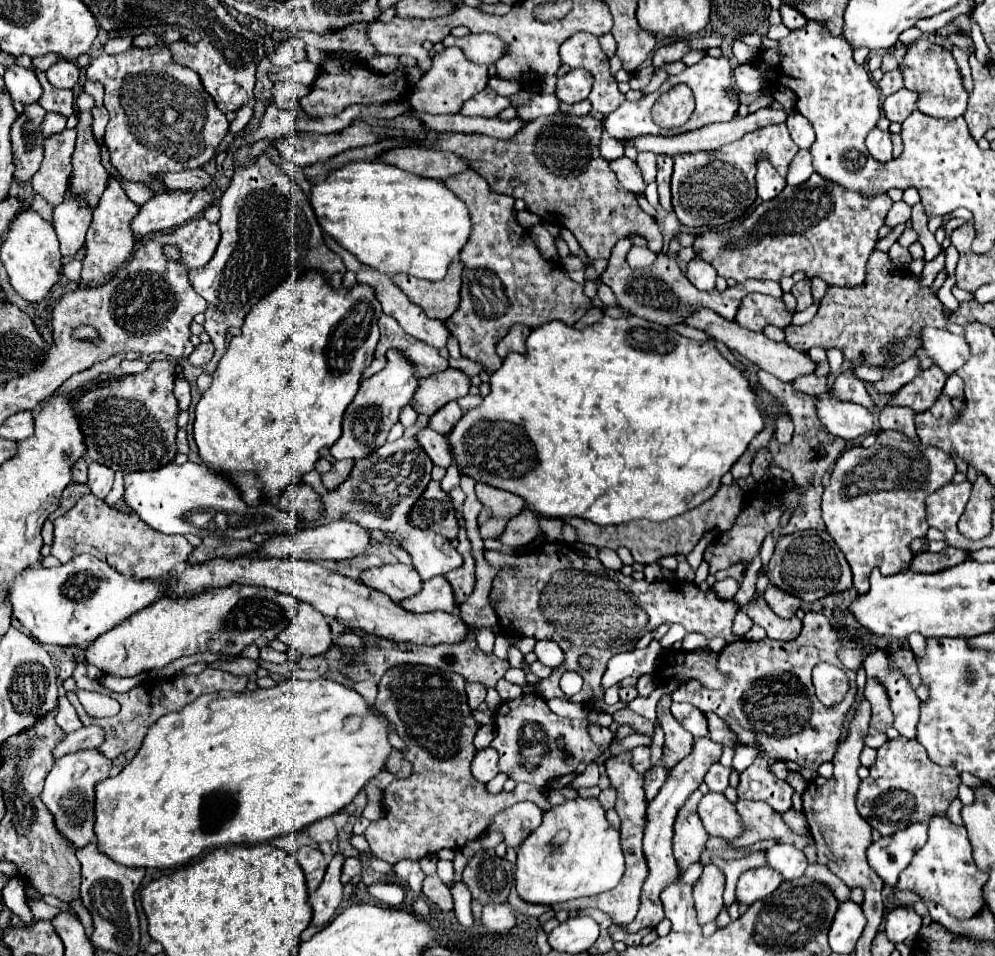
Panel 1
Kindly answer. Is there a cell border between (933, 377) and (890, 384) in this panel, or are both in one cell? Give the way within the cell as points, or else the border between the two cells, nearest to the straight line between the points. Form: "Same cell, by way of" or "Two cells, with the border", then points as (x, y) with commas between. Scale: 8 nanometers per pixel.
Two cells, with the border (890, 397), (895, 395), (905, 384), (914, 380), (922, 369)

